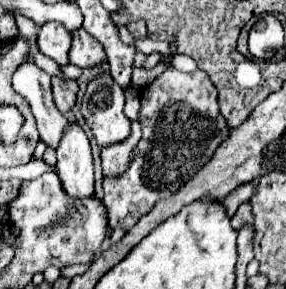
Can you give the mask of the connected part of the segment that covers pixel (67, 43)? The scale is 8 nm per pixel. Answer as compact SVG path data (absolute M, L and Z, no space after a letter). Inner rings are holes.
M46 22L38 32L38 48L44 56L52 58L60 66L66 66L72 46L72 34L60 22Z

